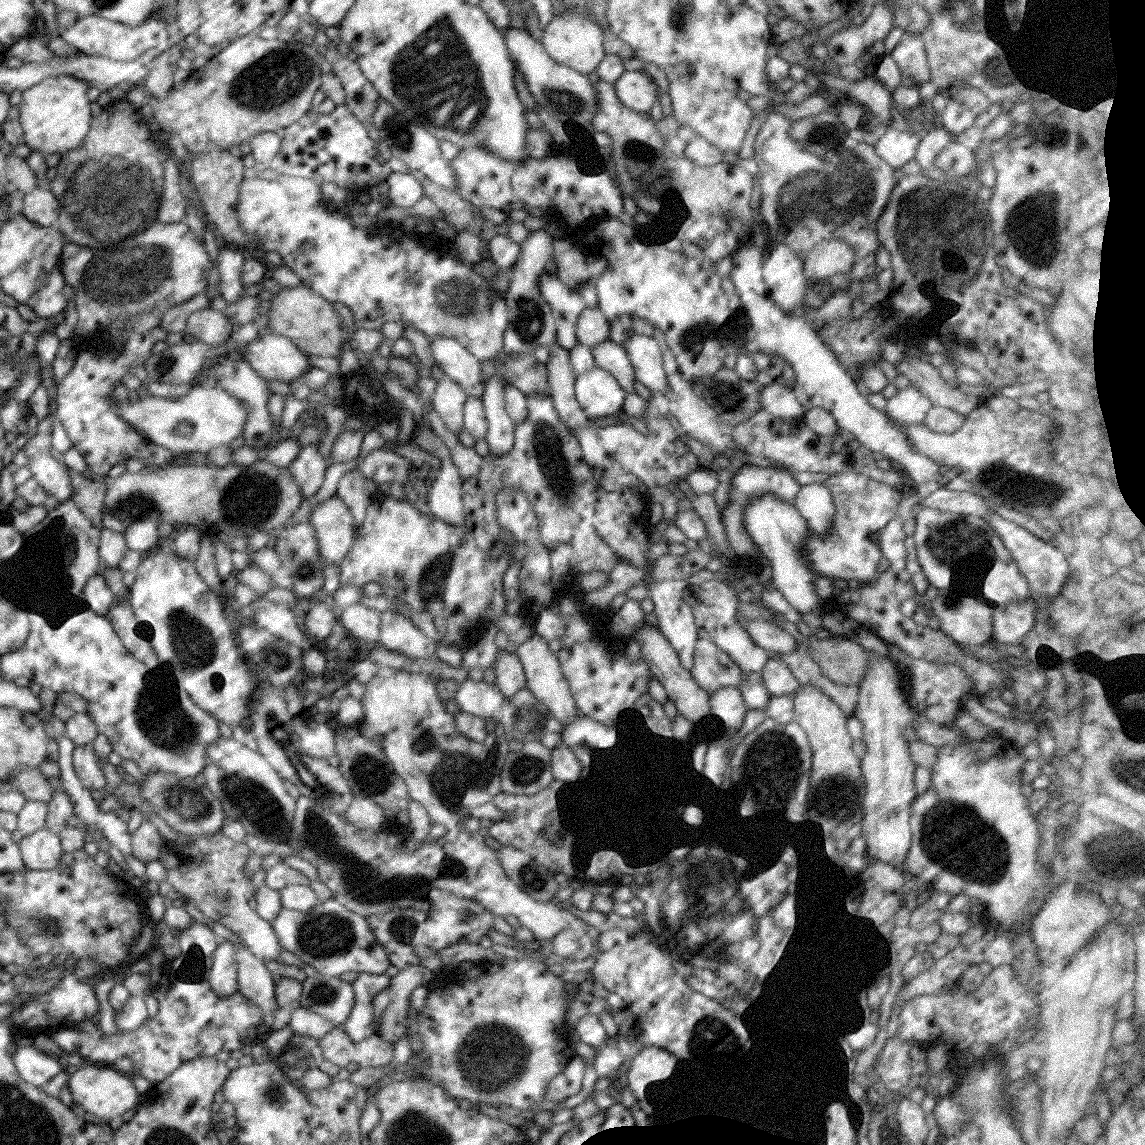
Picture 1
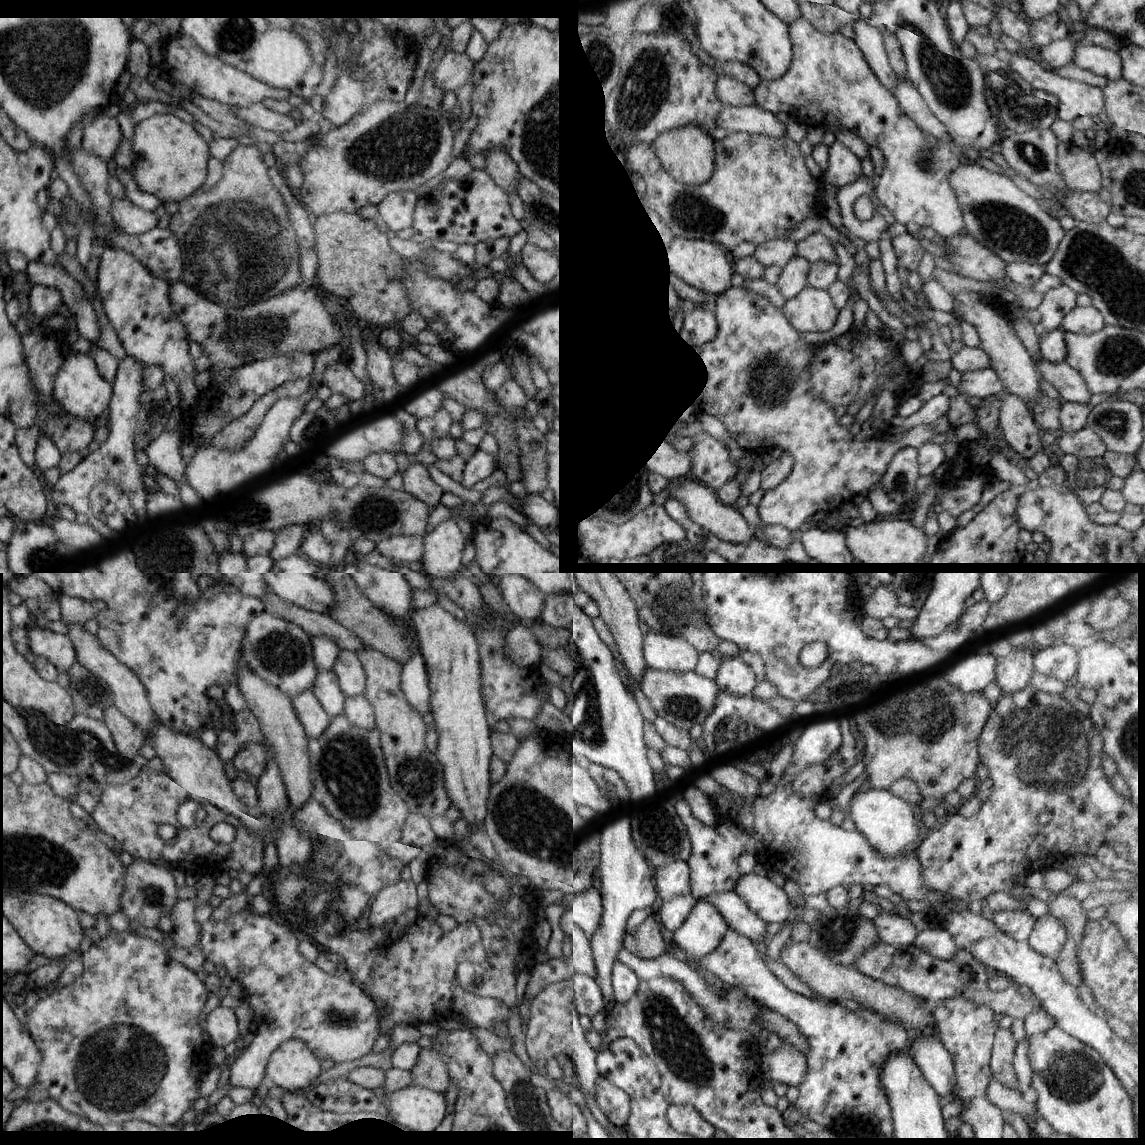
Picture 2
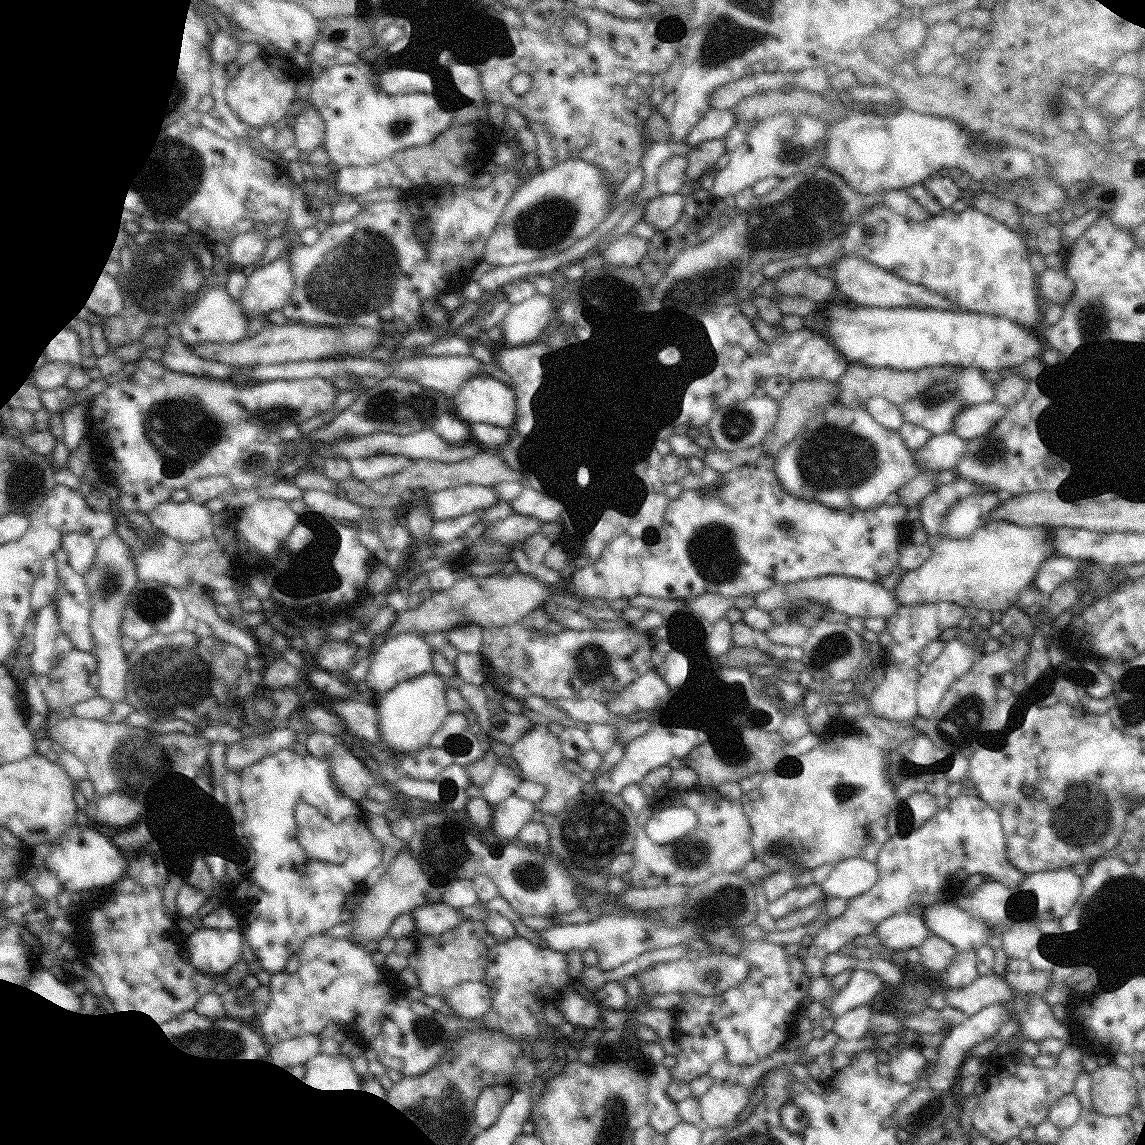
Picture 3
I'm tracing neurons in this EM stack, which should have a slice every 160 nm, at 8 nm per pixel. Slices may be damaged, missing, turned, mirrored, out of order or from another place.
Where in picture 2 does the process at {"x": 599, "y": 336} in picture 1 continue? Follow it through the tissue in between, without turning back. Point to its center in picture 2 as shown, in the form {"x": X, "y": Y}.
{"x": 675, "y": 880}

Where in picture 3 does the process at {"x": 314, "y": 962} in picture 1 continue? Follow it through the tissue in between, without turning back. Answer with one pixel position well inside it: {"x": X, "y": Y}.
{"x": 968, "y": 837}

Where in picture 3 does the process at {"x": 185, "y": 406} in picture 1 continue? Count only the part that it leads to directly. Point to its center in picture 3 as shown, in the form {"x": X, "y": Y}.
{"x": 410, "y": 713}

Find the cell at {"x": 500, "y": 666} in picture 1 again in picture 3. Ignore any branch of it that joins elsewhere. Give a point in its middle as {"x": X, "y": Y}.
{"x": 853, "y": 597}

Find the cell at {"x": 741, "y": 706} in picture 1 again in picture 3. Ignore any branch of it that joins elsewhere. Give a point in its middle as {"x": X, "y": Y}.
{"x": 943, "y": 452}

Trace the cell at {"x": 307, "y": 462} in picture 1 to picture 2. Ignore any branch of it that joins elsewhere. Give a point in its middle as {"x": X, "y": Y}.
{"x": 417, "y": 481}

